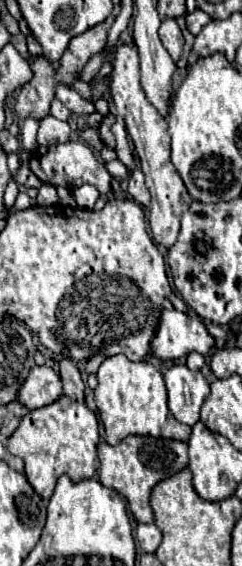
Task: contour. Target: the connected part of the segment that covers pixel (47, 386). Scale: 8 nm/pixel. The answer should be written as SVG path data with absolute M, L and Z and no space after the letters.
M34 366L30 370L30 376L18 390L16 400L24 404L28 410L36 410L46 404L52 404L60 396L62 396L62 382L58 374L50 366Z

